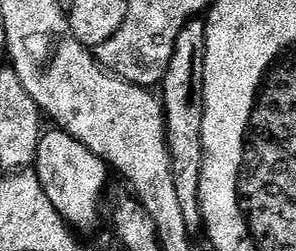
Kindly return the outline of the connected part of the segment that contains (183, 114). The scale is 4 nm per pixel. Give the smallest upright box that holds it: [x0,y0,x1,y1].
[159,19,207,233]

